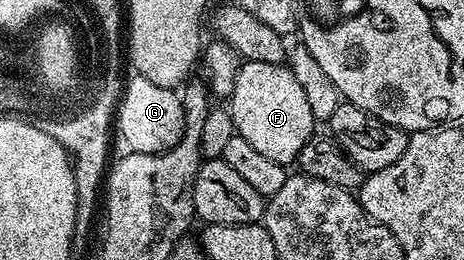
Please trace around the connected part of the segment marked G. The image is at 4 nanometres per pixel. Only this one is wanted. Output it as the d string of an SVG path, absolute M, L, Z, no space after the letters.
M138 74L125 82L118 106L114 112L114 127L120 130L120 139L129 152L137 155L160 155L169 151L184 132L184 106L180 104L180 95L173 88L154 85L146 77Z

